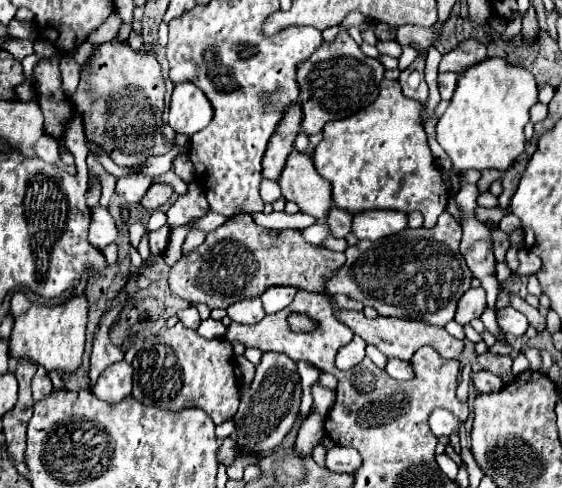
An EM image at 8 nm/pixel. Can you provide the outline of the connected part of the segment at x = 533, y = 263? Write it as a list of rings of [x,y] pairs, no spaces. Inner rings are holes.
[[[525,248],[519,250],[519,262],[521,262],[519,268],[511,274],[513,280],[517,280],[517,278],[521,278],[521,276],[525,276],[525,274],[535,274],[535,272],[539,272],[539,268],[541,268],[541,260],[539,260],[535,254],[527,252]]]

